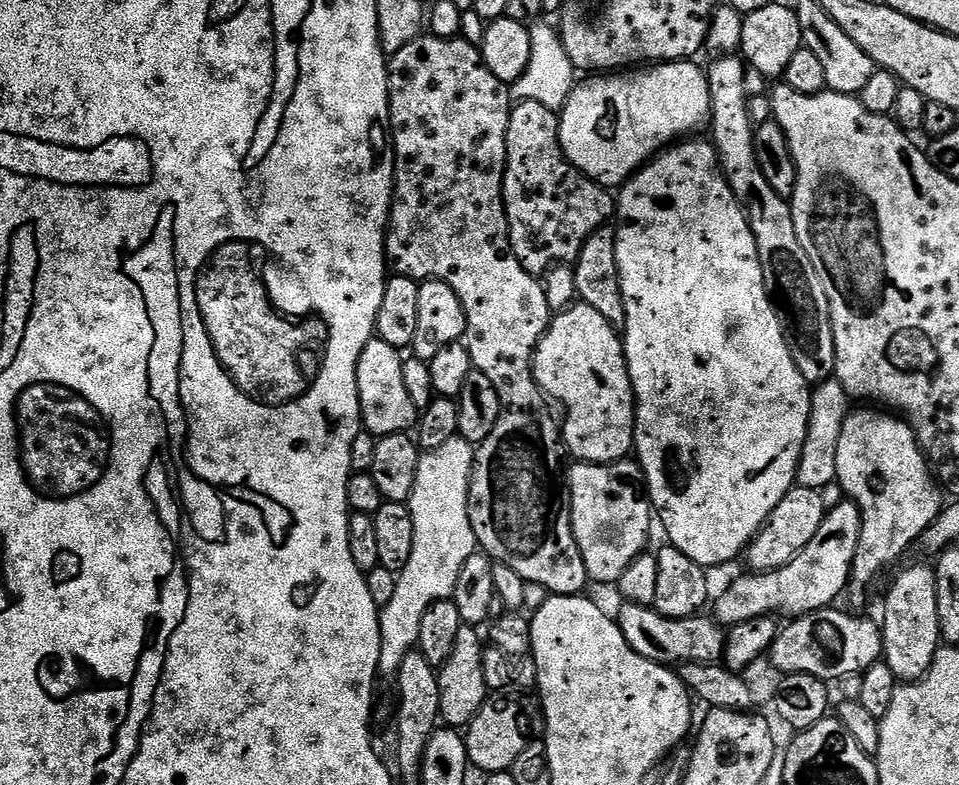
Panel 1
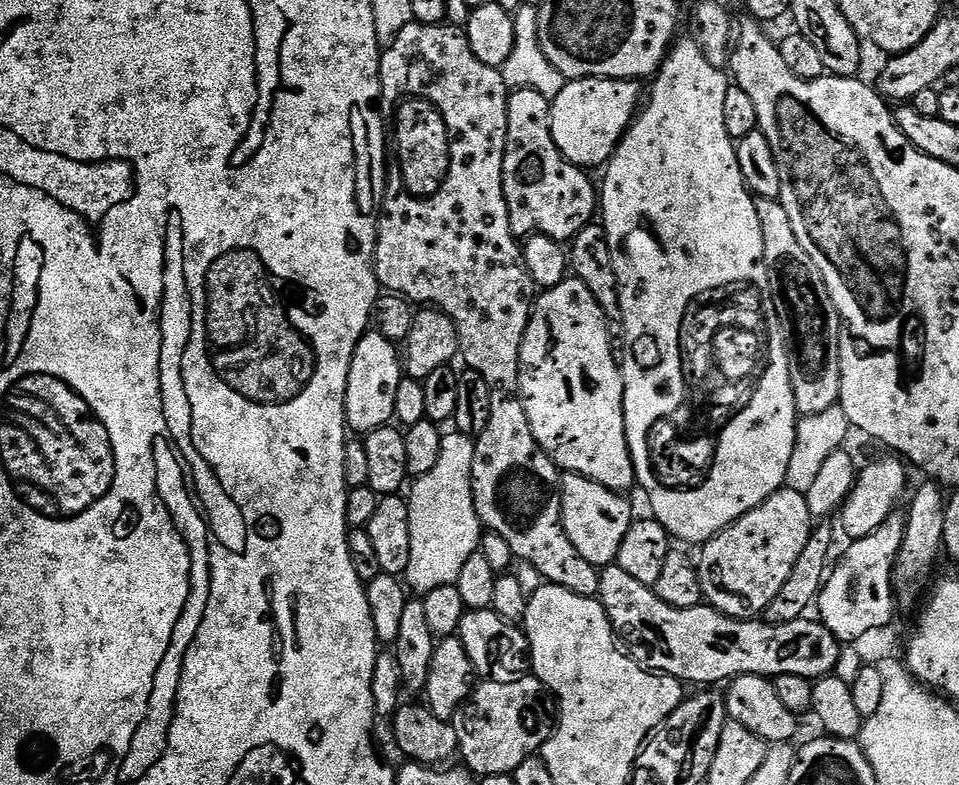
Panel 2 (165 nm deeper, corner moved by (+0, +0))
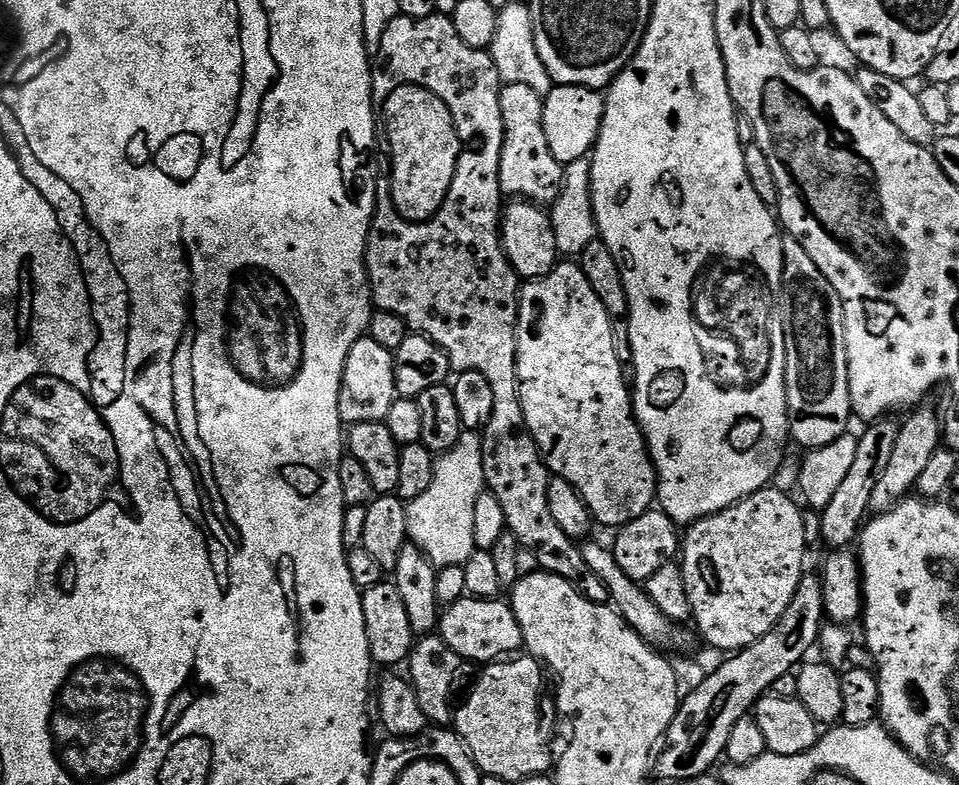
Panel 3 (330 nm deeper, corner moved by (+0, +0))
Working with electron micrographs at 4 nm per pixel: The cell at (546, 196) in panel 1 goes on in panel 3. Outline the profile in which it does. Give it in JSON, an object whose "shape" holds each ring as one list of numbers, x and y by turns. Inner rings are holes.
{"shape":[[504,84,500,89,504,141,500,163,500,191,505,197,519,198,529,204,551,206,558,199,564,182,565,165,550,154,544,129,544,97,534,94,530,86]]}

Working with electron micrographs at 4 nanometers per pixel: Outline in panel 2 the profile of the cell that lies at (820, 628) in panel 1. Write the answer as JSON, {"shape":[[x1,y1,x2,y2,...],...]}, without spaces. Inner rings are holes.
{"shape":[[609,564,599,569,600,573,600,595,598,597,600,605,606,610,608,621,612,623,612,630,616,633,619,643,630,653,632,659,637,660,641,666,654,672,661,673,665,676,673,676,675,680,683,682,685,685,700,684,696,686,720,686,723,682,729,682,740,675,758,675,767,678,775,678,782,674,798,674,798,678,806,678,810,681,817,681,822,676,831,676,837,671,836,663,840,660,841,641,816,618,801,618,794,622,786,622,785,624,770,624,760,618,751,620,739,620,733,616,722,614,718,609,709,606,707,603,701,602,693,608,675,608,666,602,662,602,662,598,658,598,658,594,649,585,637,582,634,578,630,578,630,574,626,574,626,570,622,570,622,566,617,564]]}

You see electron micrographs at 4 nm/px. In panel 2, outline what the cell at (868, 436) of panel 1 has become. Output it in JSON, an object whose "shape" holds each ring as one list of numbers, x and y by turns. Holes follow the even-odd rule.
{"shape":[[897,510,890,518,886,518,886,522,882,522,882,526,878,526,878,530,874,530,874,534,866,534,866,538,851,541,844,557,837,564,835,561,834,567,827,573,818,597,818,619,837,640,860,640,891,622,892,615,898,609,892,572,902,546,905,519,905,513]]}

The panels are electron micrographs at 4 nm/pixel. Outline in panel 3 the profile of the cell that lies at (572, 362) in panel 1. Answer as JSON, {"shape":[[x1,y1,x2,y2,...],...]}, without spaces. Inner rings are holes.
{"shape":[[560,262,560,263,557,263,557,266,556,266,556,268,555,268,555,269,554,269,554,270,553,270,553,271,552,271,552,272,551,272,551,273,550,273,550,274,546,274,546,275,545,275,545,276,543,276,543,277,542,277,542,279,541,279,541,280,534,280,534,281,531,281,531,282,528,282,528,283,525,283,525,284,524,284,524,285,523,285,523,288,522,288,522,291,521,291,521,293,520,293,520,317,519,317,519,318,518,318,518,322,517,322,517,323,516,323,516,365,517,365,517,366,518,366,518,382,519,382,519,383,520,383,520,401,521,401,521,402,522,402,522,410,523,410,523,411,524,411,524,417,525,417,525,418,526,418,526,426,527,426,527,427,528,427,528,429,529,429,529,430,530,430,530,434,531,434,531,435,532,435,532,437,533,437,533,438,534,438,534,442,535,442,535,443,536,443,536,445,537,445,537,446,538,446,538,450,539,450,539,451,540,451,540,456,541,456,541,458,543,458,543,460,544,460,544,465,545,465,545,466,546,466,546,467,547,467,547,468,548,468,548,470,549,470,549,473,551,473,551,475,552,475,552,476,553,476,553,477,556,477,556,478,559,478,559,479,561,479,561,480,565,480,565,481,566,481,566,482,570,482,570,486,574,486,574,490,575,490,575,491,576,491,576,493,577,493,577,494,579,494,579,495,580,495,580,496,581,496,581,497,582,497,582,499,583,499,583,500,584,500,584,505,586,505,586,507,587,507,587,508,588,508,588,513,590,513,590,515,592,515,592,518,593,518,593,521,595,521,595,523,596,523,596,524,597,524,597,525,600,525,600,524,605,524,605,526,606,526,606,527,608,527,608,528,612,528,612,529,611,529,611,530,619,530,619,529,621,529,621,528,623,528,623,527,624,527,624,525,625,525,625,524,629,524,629,523,630,523,630,522,634,522,634,518,638,518,638,517,639,517,639,516,641,516,641,515,642,515,642,514,646,514,646,513,647,513,647,512,649,512,649,510,650,510,650,509,651,509,651,508,652,508,652,507,653,507,653,505,655,505,655,504,656,504,656,503,657,503,657,499,656,499,656,468,655,468,655,466,654,466,654,465,652,465,652,459,651,459,651,458,650,458,650,454,649,454,649,453,648,453,648,443,646,443,646,441,644,441,644,435,643,435,643,434,641,434,641,432,640,432,640,423,639,423,639,422,638,422,638,421,637,421,637,420,636,420,636,414,635,414,635,412,633,412,633,411,632,411,632,397,631,397,631,395,630,395,630,384,629,384,629,381,628,381,628,380,627,380,627,379,626,379,626,372,625,372,625,380,624,380,624,372,623,372,623,370,622,370,622,369,620,369,620,368,623,368,623,367,622,367,622,362,621,362,621,361,620,361,620,359,619,359,619,358,618,358,618,354,614,354,614,334,613,334,613,333,612,333,612,321,613,321,613,319,612,319,612,317,611,317,611,316,609,316,609,314,608,314,608,311,607,311,607,310,606,310,606,306,602,306,602,302,601,302,601,301,600,301,600,300,599,300,599,299,598,299,598,294,594,294,594,286,590,286,590,281,588,281,588,280,587,280,587,278,586,278,586,274,585,274,585,273,584,273,584,271,582,271,582,269,580,269,580,266,579,266,579,263,576,263,576,262,572,262,572,264,564,264,564,262]]}

